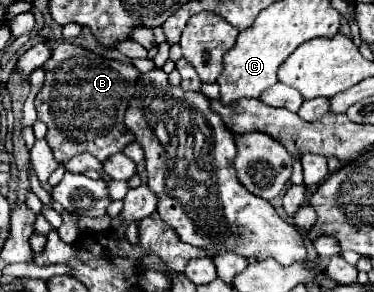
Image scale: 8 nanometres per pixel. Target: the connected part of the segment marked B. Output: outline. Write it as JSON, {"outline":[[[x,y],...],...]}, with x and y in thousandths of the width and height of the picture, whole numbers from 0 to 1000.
{"outline":[[[168,134],[120,147],[136,161],[136,195],[115,223],[120,291],[94,332],[99,401],[131,442],[120,483],[152,558],[179,558],[211,524],[243,524],[281,558],[361,483],[356,455],[334,442],[329,401],[377,250],[356,223],[275,202]]]}

